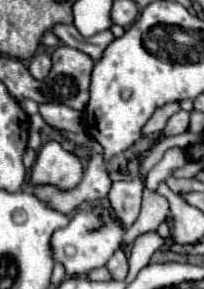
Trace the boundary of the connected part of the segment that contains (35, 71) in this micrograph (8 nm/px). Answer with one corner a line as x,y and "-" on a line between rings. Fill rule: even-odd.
40,53
40,55
34,55
34,57
32,57
32,61
30,61
30,67
28,67
28,69
30,69
30,73
32,73
32,77
34,77
34,79
42,81
42,79
48,75
50,67
52,67
52,63
50,63
50,55

